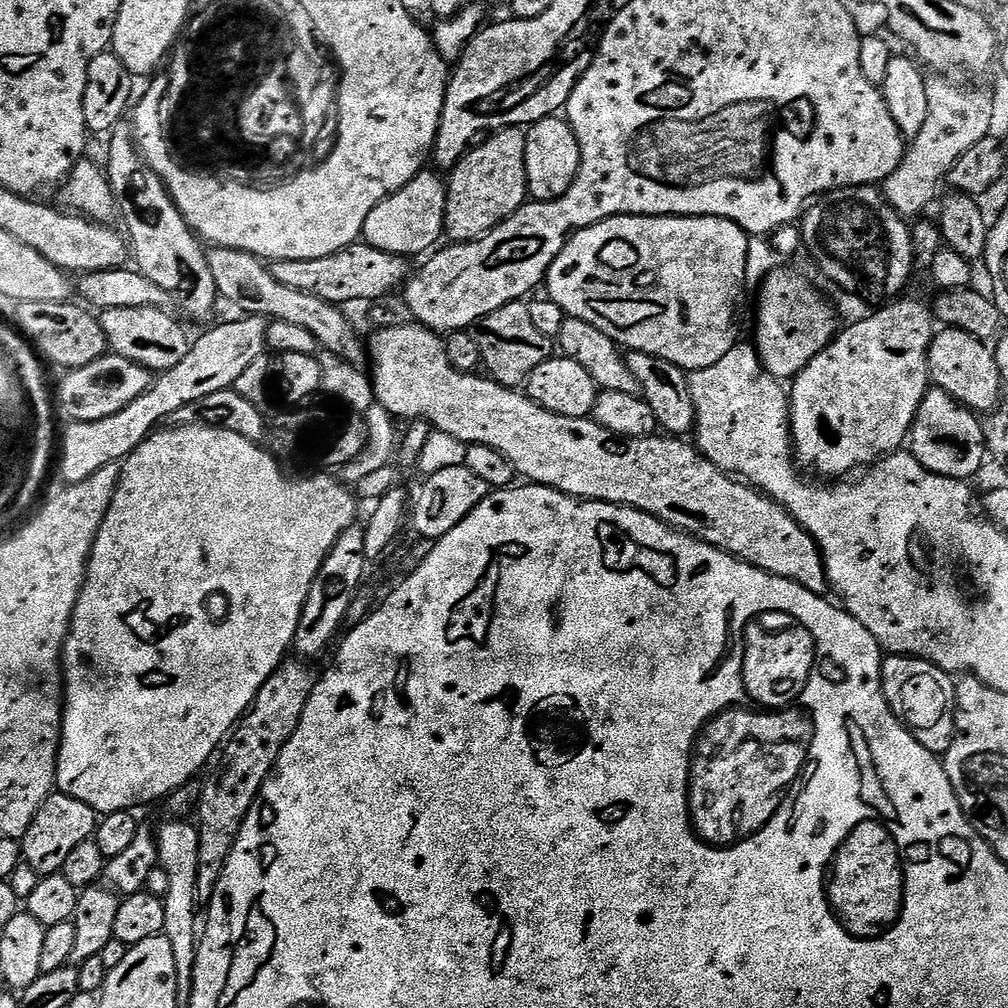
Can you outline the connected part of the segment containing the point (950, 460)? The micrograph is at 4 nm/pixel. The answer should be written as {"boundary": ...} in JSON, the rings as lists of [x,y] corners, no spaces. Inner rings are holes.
{"boundary":[[[929,387],[912,423],[910,451],[917,462],[934,474],[971,481],[972,475],[983,466],[984,456],[986,457],[981,417],[972,409],[959,404],[950,394],[946,394],[946,390]]]}

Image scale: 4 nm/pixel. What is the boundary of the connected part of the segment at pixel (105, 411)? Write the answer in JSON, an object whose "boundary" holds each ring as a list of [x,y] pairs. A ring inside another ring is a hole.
{"boundary":[[[106,354],[94,362],[81,368],[74,368],[63,373],[60,385],[55,385],[54,400],[69,417],[69,421],[98,422],[98,418],[110,418],[110,414],[118,414],[118,410],[126,410],[134,398],[142,398],[146,390],[150,390],[154,373],[146,366],[130,362],[130,358],[122,358],[115,354]]]}

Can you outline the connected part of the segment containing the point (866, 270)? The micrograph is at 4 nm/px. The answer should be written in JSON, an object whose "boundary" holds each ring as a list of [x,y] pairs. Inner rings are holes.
{"boundary":[[[859,184],[837,188],[827,193],[826,198],[817,199],[807,205],[802,216],[804,244],[808,247],[820,272],[848,292],[857,292],[864,300],[891,302],[901,295],[914,273],[916,255],[912,252],[912,229],[909,221],[896,212],[879,187]]]}

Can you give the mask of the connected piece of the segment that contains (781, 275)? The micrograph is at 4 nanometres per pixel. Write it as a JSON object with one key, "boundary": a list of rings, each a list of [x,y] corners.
{"boundary":[[[783,266],[773,269],[759,285],[758,291],[755,350],[765,372],[781,382],[791,381],[836,339],[836,312],[806,277]]]}

